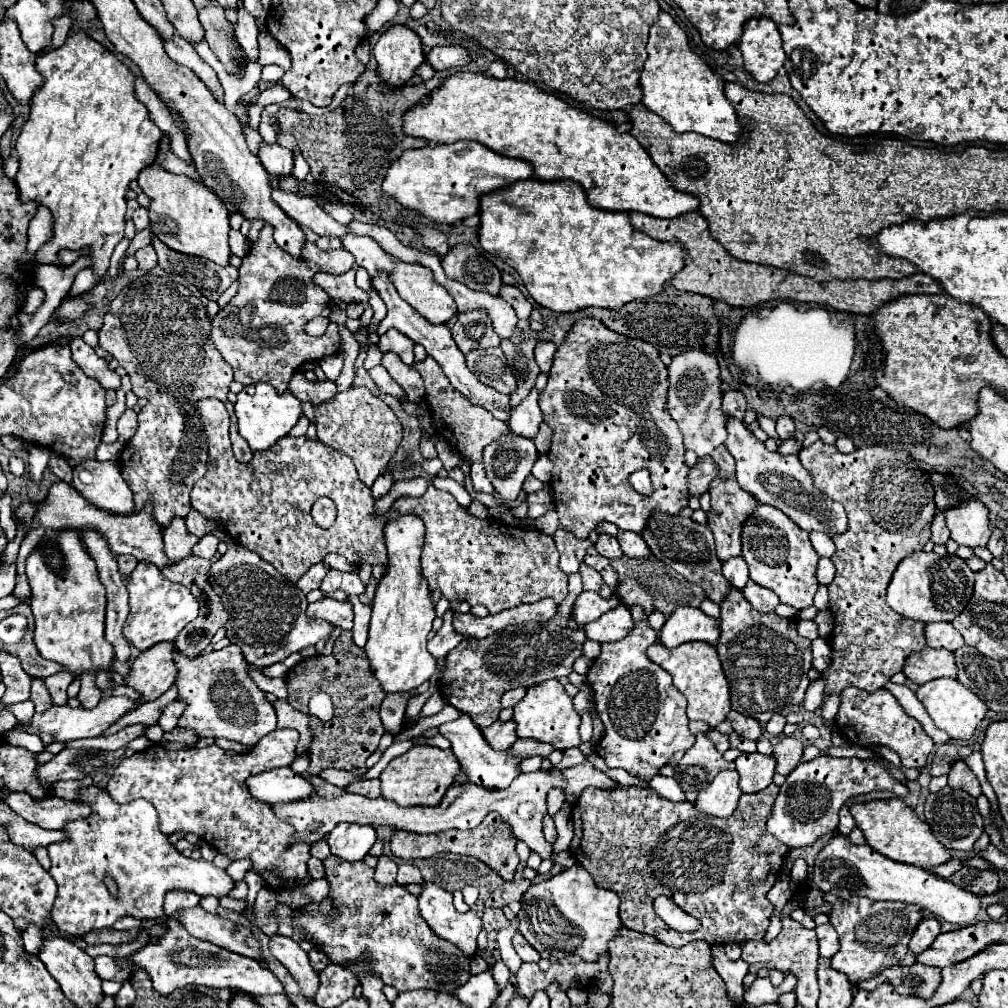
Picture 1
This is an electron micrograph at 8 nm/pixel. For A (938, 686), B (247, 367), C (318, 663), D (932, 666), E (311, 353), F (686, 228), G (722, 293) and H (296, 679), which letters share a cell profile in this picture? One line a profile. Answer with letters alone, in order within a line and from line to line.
A
B E
C H
D
F G

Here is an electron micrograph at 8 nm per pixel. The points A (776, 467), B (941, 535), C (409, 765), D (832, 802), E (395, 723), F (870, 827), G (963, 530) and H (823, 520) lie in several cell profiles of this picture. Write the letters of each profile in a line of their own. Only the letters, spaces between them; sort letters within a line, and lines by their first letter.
A H
B
C
D
E
F
G

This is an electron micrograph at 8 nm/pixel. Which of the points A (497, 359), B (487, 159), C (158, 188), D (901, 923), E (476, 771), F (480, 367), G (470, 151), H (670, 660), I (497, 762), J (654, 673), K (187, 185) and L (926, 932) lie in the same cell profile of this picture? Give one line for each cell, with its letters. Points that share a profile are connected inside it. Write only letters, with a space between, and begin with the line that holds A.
A F
B G
C K
D
E I
H
J
L

